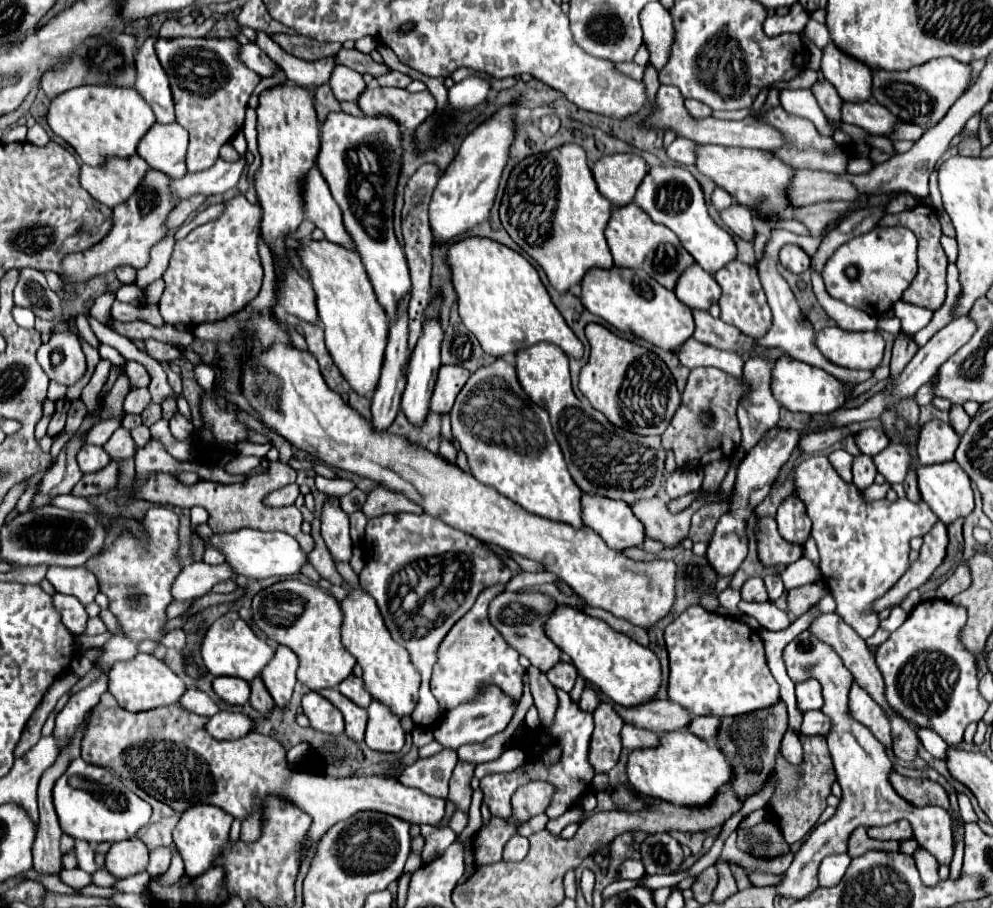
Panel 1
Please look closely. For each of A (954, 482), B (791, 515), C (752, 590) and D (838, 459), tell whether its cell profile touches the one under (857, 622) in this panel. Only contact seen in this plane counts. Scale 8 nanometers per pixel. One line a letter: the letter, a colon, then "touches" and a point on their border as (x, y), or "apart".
A: touches (931, 509)
B: touches (805, 512)
C: apart
D: touches (837, 471)

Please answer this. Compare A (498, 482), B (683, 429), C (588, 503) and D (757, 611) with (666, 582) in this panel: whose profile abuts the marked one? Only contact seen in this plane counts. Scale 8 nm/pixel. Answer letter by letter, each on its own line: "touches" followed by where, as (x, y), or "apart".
A: touches (523, 507)
B: apart
C: touches (602, 539)
D: apart

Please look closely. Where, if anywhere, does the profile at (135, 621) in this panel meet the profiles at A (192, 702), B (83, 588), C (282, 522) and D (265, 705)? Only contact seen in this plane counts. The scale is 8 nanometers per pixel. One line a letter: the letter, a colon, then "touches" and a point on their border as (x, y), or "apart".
A: apart
B: touches (95, 577)
C: touches (164, 505)
D: apart

